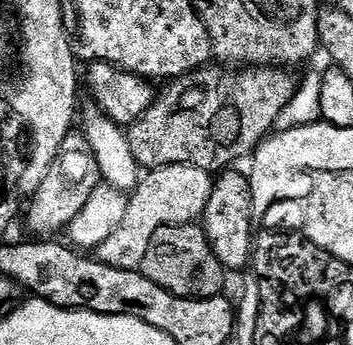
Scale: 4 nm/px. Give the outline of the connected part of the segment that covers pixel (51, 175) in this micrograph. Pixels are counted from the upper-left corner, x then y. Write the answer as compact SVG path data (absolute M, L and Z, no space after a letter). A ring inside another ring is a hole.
M69 134L62 142L58 158L50 162L50 170L42 178L42 182L35 185L36 197L28 208L28 228L40 238L48 238L52 232L63 233L71 220L82 210L90 199L96 187L102 183L98 162L91 152L83 135Z

